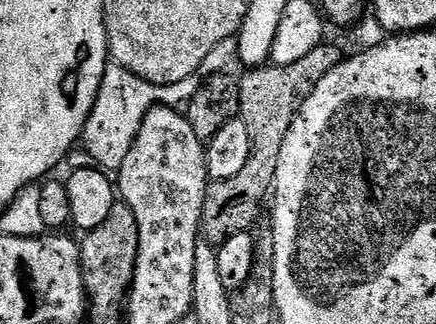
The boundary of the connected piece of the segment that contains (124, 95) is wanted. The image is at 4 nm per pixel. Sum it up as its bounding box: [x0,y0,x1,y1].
[81,35,238,172]

